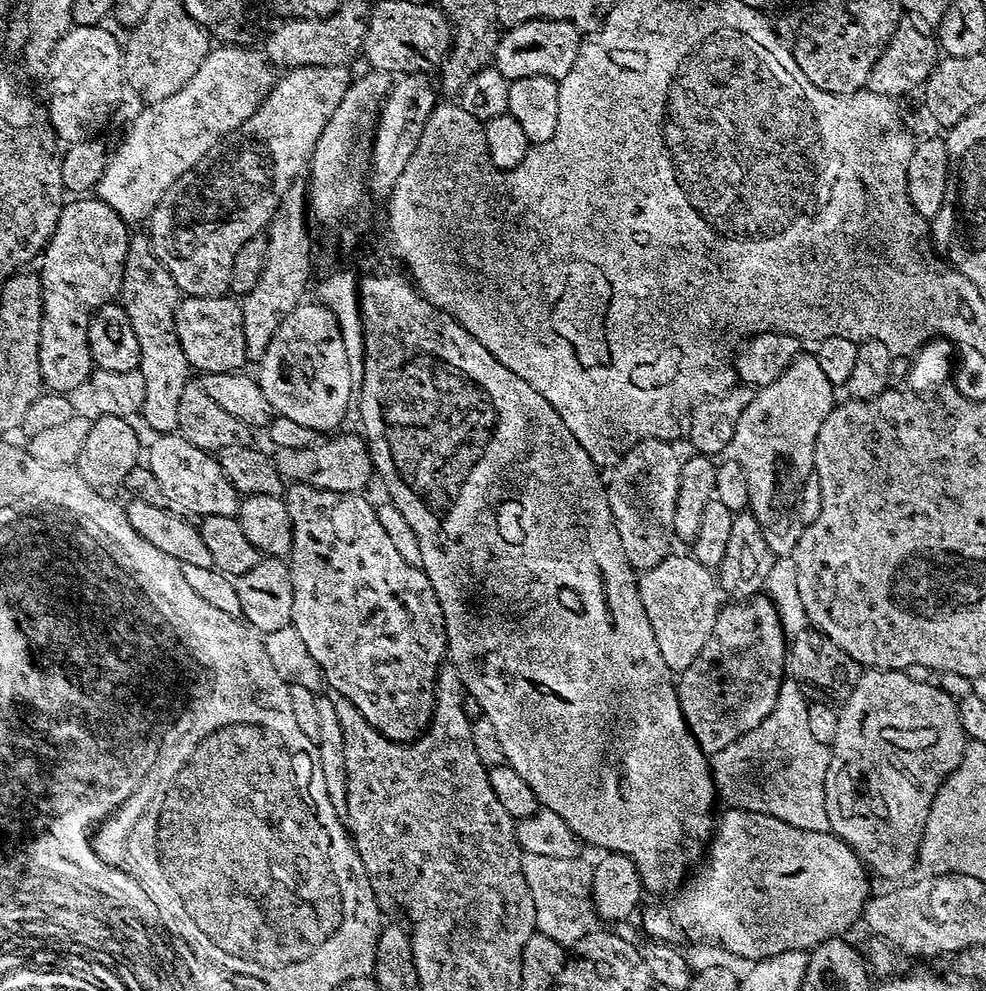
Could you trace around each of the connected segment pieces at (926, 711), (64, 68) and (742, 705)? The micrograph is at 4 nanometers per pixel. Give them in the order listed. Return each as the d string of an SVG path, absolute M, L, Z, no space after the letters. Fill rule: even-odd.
M873 668L865 671L861 675L858 686L854 686L854 694L850 694L850 698L843 701L842 707L839 709L838 734L830 745L832 761L827 774L826 792L828 827L838 839L846 841L859 854L861 860L864 861L869 869L874 868L888 880L896 880L899 876L906 875L911 868L915 869L917 867L922 834L926 830L926 818L930 814L930 806L934 802L934 794L938 794L944 779L959 766L964 754L966 737L962 722L958 718L957 701L955 699L951 700L942 689L936 687L935 683L923 684L922 682L914 682L908 677L907 671L904 670Z
M76 24L59 42L53 52L53 59L55 63L58 62L56 84L65 93L48 102L49 120L57 139L74 145L97 137L126 93L124 48L121 41L114 40L103 25Z
M764 594L747 601L733 601L723 605L716 616L713 639L719 646L720 659L703 669L703 663L696 661L677 679L679 706L687 719L689 732L708 756L716 755L750 730L757 729L774 711L780 688L786 679L790 647L790 640L784 631L778 610L774 602Z

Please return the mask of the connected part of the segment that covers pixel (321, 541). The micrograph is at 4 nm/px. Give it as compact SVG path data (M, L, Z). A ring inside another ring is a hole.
M292 484L286 492L288 517L292 523L292 550L290 553L290 578L294 586L294 610L291 627L298 630L298 638L306 644L310 658L320 667L320 674L325 685L328 684L337 693L337 697L350 701L366 722L374 726L374 730L382 733L387 740L395 742L415 742L420 739L432 720L432 711L436 705L436 679L440 673L440 665L445 663L448 650L448 636L444 633L444 615L440 609L438 598L434 594L434 586L430 586L430 578L423 568L410 566L403 561L402 554L390 543L386 530L382 530L382 522L378 522L376 509L364 501L360 494L341 494L339 492L322 492L311 484Z

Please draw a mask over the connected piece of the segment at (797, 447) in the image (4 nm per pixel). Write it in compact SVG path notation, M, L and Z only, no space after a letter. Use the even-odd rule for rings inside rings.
M807 354L796 357L790 367L778 378L778 382L770 382L770 386L759 389L753 395L750 406L742 410L742 418L738 418L736 433L730 445L730 456L742 466L746 474L746 486L749 487L747 511L758 522L762 538L766 546L777 558L788 558L793 555L802 538L806 520L800 517L800 499L804 496L804 487L814 476L814 450L818 442L818 430L822 430L822 422L830 418L833 408L838 403L837 389L826 378L819 363Z

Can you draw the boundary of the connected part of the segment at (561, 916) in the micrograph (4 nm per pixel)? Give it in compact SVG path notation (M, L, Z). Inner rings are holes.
M525 852L524 857L522 858L522 874L526 874L526 886L530 886L530 898L534 898L534 914L536 915L536 927L539 935L554 938L554 942L558 942L559 944L563 944L565 946L571 946L571 944L573 944L573 946L579 945L580 940L582 938L586 938L586 936L590 934L598 924L596 910L592 905L593 865L591 863L584 863L585 861L583 859L571 860L570 858L545 858L542 854L530 854L529 852Z

